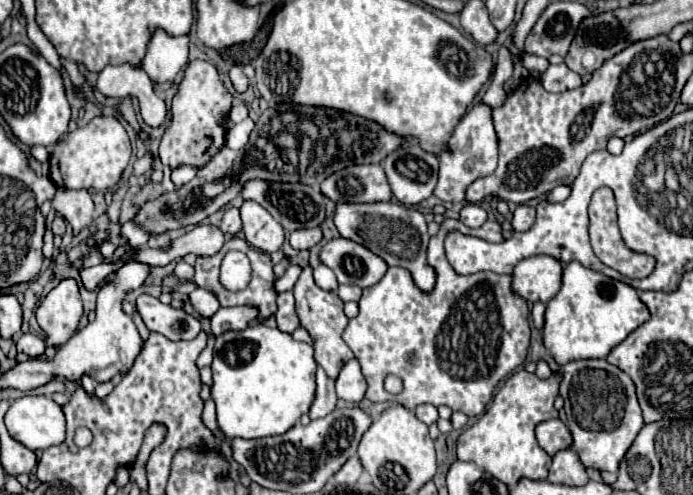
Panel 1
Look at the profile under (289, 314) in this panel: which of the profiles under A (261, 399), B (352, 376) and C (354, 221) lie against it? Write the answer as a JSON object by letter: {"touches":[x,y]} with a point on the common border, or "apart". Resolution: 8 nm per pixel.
{"A":{"touches":[282,330]},"B":"apart","C":"apart"}

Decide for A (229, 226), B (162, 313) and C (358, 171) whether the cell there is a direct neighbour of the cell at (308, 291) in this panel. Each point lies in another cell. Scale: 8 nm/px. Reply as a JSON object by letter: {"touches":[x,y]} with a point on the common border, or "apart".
{"A":"apart","B":"apart","C":"apart"}

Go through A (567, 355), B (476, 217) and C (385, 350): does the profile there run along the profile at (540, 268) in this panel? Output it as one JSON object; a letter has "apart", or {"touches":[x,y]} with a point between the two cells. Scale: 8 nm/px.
{"A":{"touches":[560,284]},"B":"apart","C":{"touches":[514,292]}}

